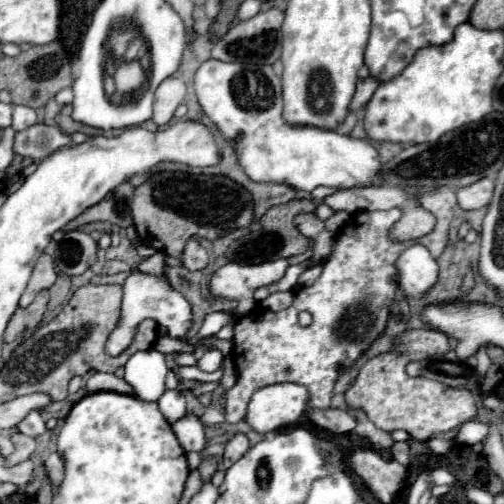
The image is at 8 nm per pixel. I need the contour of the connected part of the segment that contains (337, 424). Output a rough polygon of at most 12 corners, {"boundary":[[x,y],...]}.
{"boundary":[[307,409],[305,417],[331,433],[347,433],[355,419],[343,409]]}

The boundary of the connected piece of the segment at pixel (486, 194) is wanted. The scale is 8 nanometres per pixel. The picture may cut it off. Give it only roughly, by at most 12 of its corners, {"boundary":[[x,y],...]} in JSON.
{"boundary":[[485,177],[457,191],[461,209],[489,205],[495,181]]}

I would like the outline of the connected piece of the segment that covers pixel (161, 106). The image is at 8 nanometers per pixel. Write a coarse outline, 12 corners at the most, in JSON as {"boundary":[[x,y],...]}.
{"boundary":[[167,77],[155,91],[153,121],[167,125],[185,97],[185,83]]}

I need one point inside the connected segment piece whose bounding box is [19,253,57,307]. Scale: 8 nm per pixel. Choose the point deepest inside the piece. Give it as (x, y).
(44, 275)

